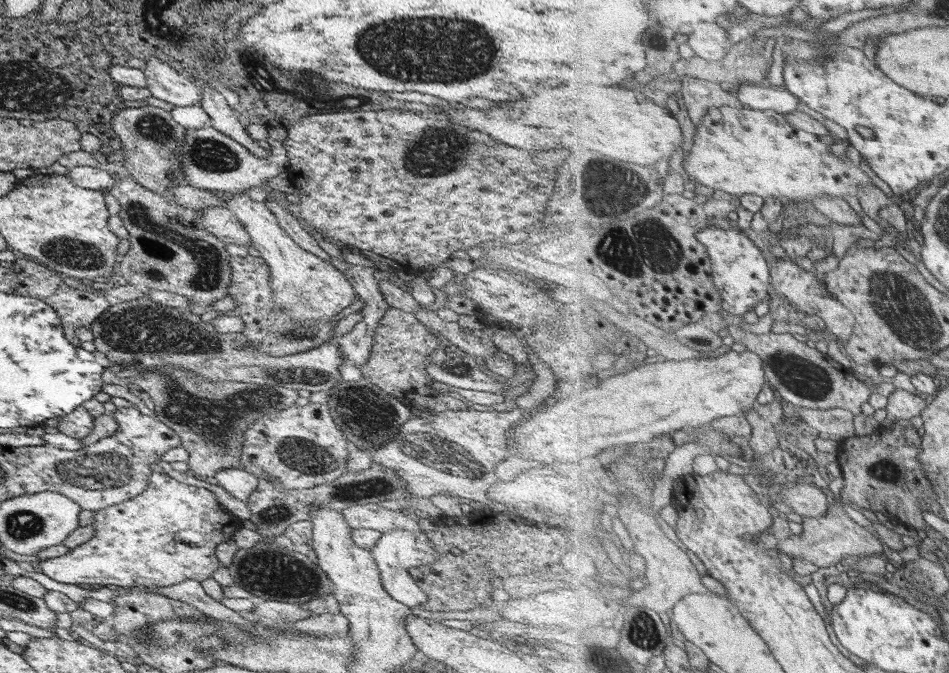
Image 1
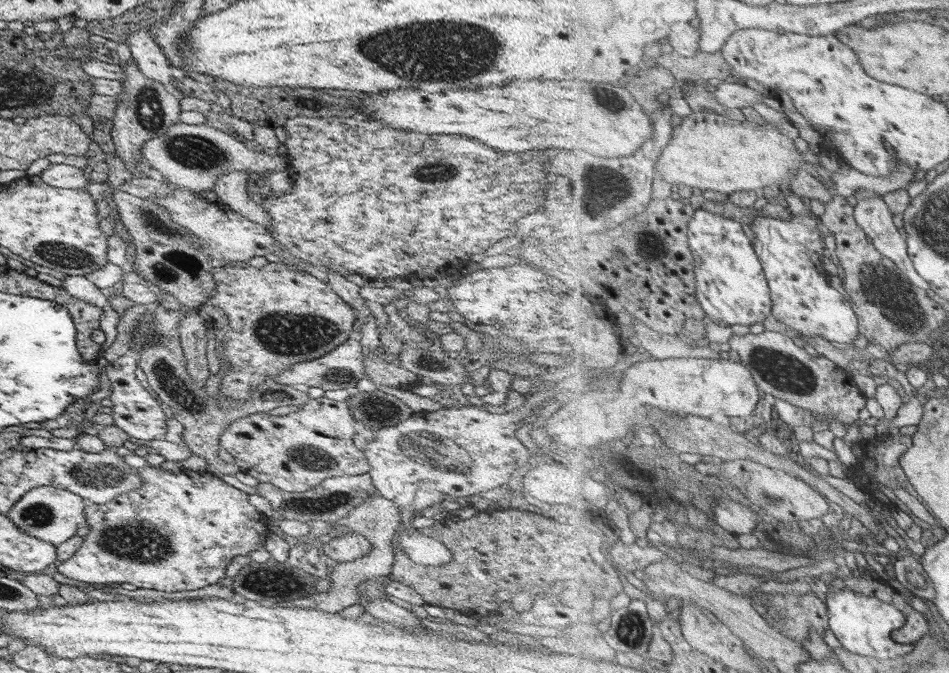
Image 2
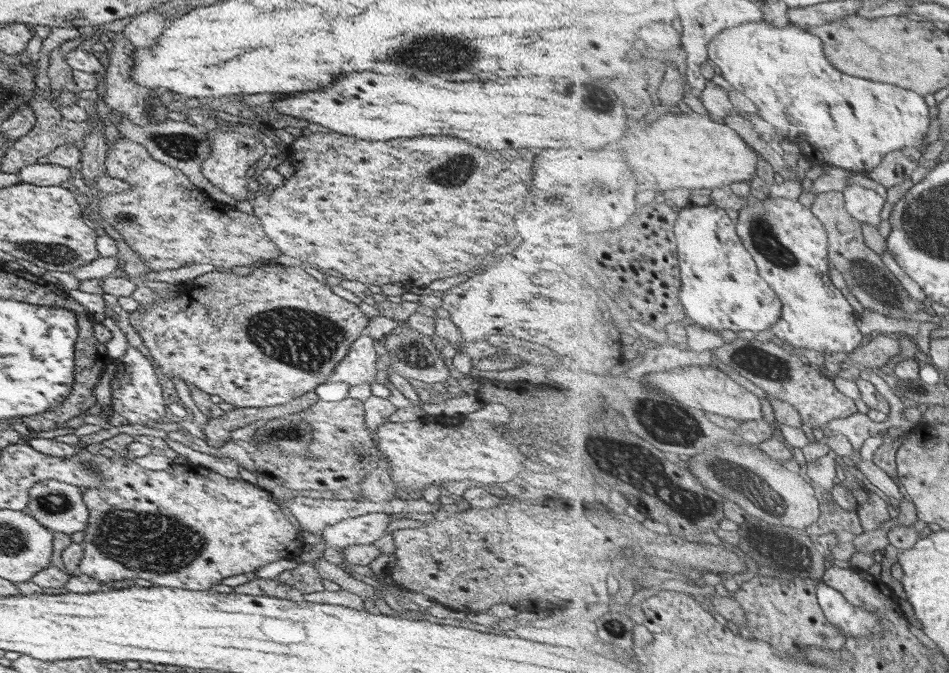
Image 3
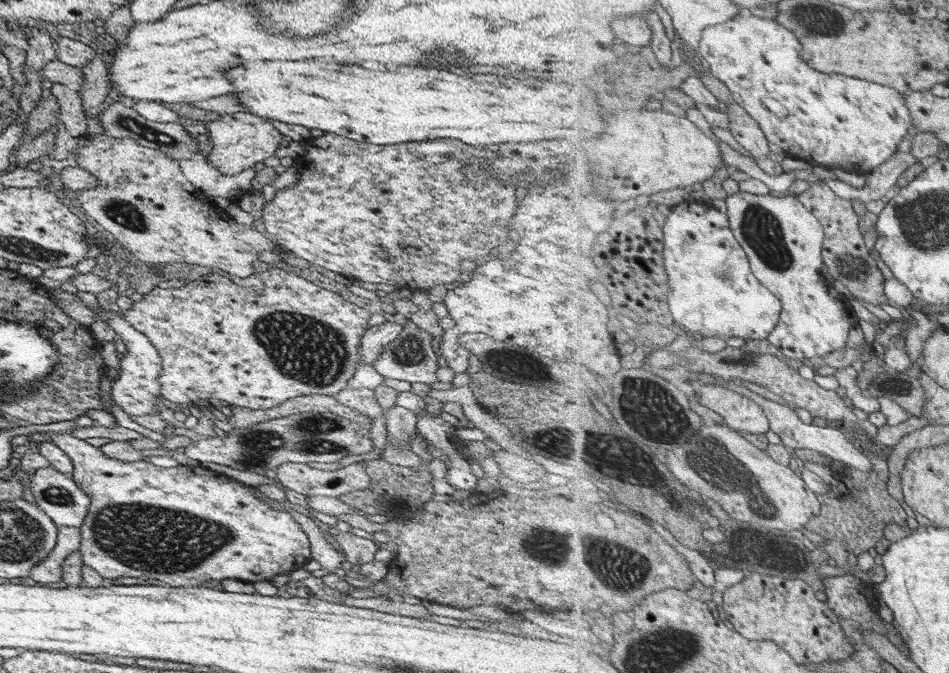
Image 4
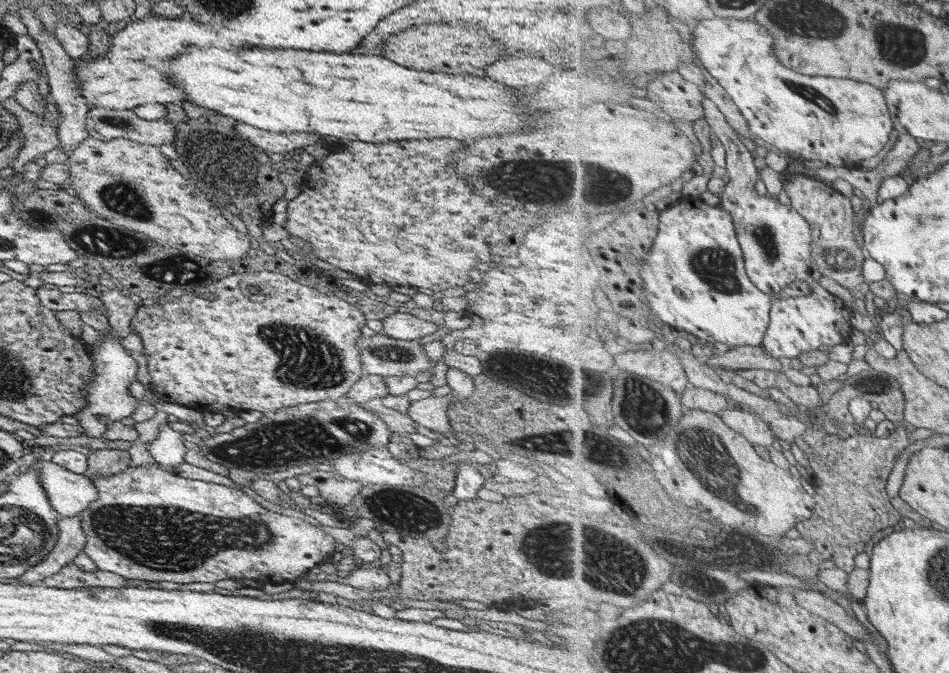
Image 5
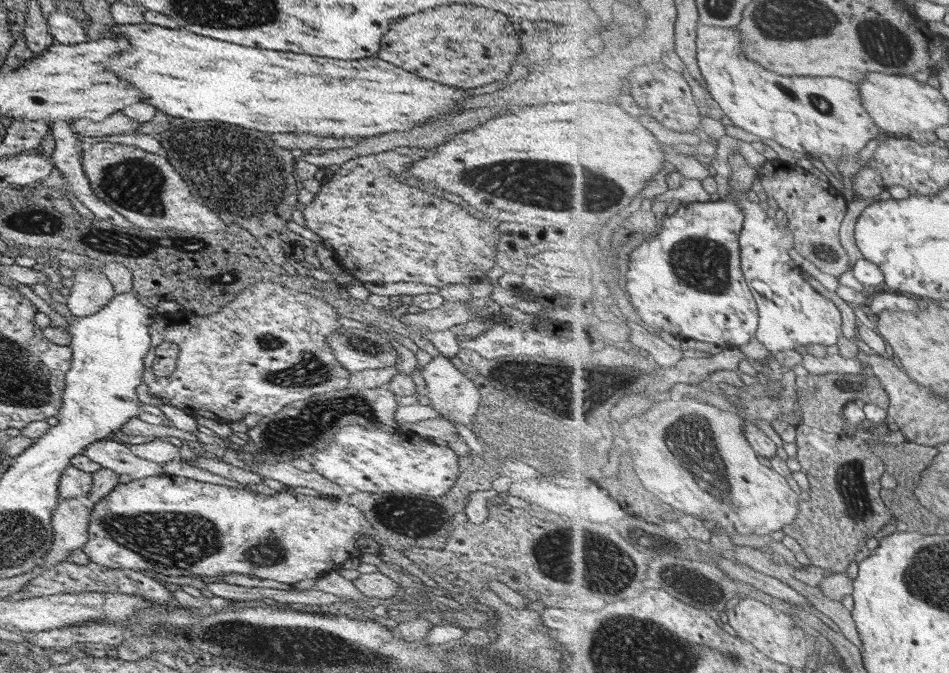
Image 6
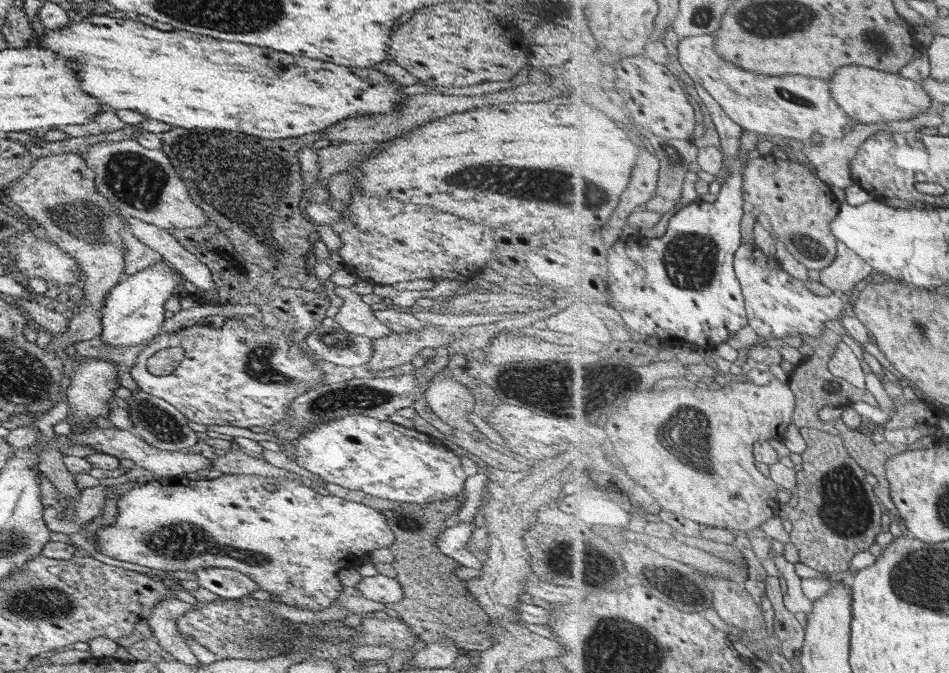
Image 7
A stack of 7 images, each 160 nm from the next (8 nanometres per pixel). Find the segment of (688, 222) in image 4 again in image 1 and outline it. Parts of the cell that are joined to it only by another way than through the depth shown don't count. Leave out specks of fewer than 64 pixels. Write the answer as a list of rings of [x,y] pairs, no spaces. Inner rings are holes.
[[[709,227],[700,230],[697,238],[706,246],[710,259],[713,261],[714,284],[722,296],[722,312],[729,312],[735,316],[752,311],[759,302],[769,300],[771,296],[772,274],[770,262],[765,260],[763,249],[753,240],[749,240],[741,230]]]

